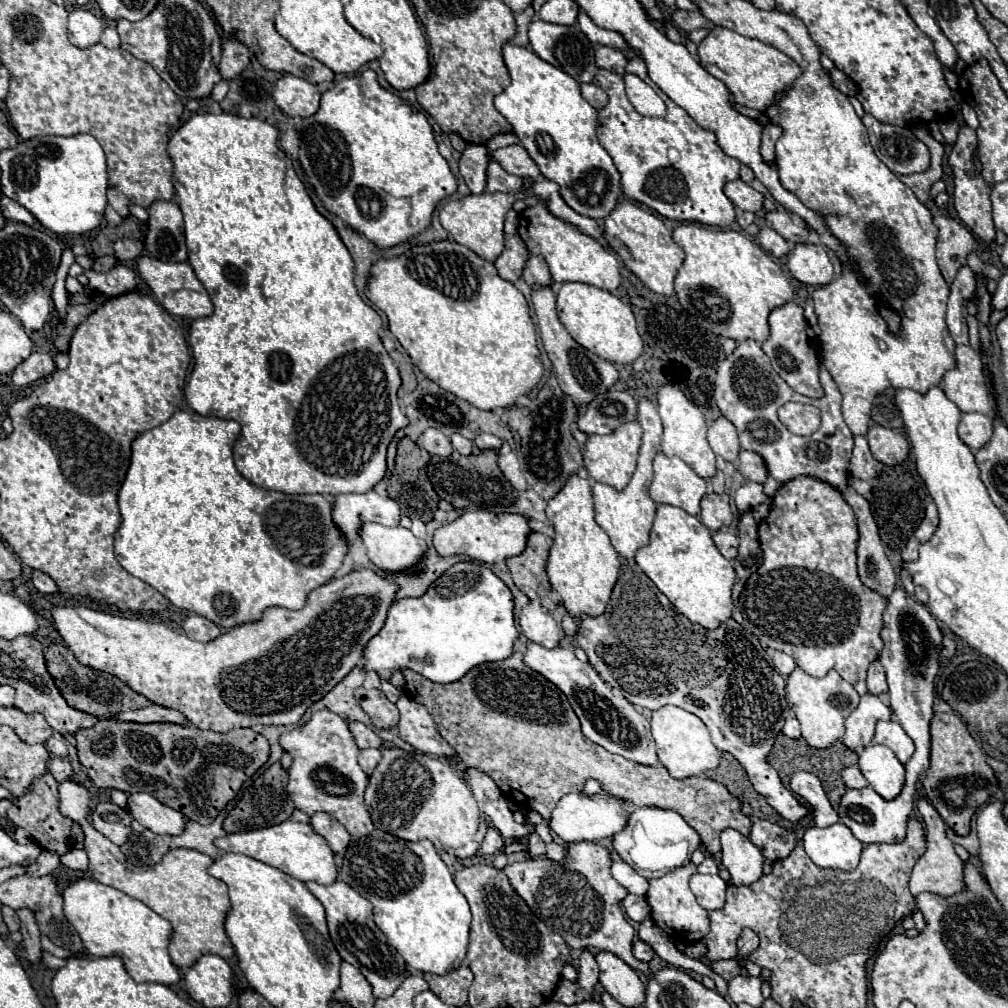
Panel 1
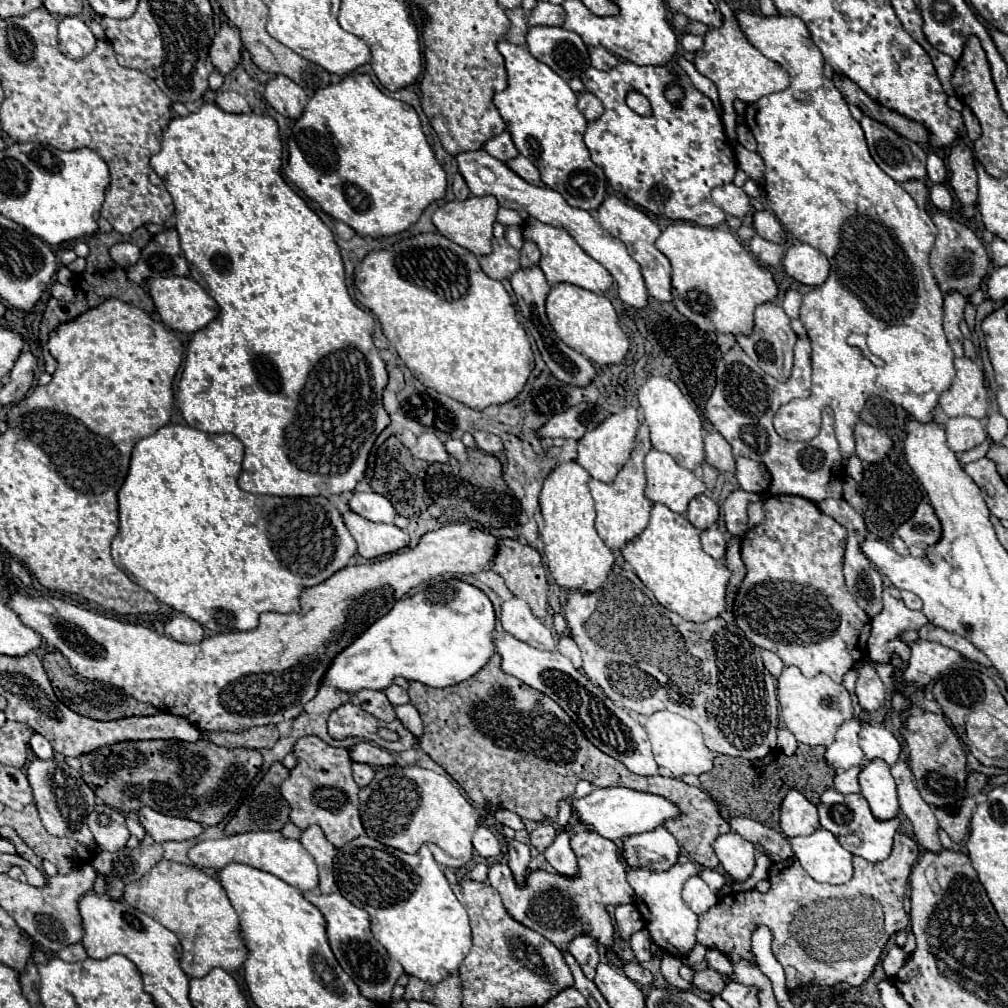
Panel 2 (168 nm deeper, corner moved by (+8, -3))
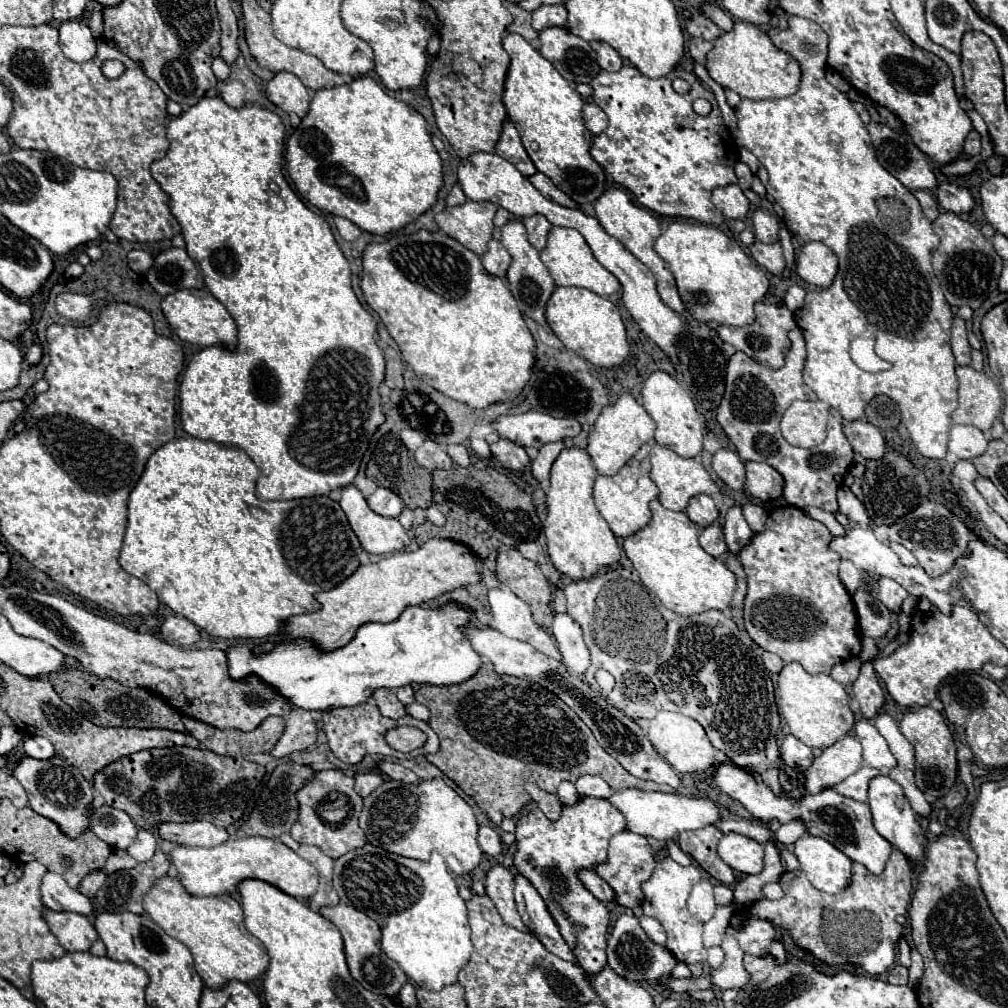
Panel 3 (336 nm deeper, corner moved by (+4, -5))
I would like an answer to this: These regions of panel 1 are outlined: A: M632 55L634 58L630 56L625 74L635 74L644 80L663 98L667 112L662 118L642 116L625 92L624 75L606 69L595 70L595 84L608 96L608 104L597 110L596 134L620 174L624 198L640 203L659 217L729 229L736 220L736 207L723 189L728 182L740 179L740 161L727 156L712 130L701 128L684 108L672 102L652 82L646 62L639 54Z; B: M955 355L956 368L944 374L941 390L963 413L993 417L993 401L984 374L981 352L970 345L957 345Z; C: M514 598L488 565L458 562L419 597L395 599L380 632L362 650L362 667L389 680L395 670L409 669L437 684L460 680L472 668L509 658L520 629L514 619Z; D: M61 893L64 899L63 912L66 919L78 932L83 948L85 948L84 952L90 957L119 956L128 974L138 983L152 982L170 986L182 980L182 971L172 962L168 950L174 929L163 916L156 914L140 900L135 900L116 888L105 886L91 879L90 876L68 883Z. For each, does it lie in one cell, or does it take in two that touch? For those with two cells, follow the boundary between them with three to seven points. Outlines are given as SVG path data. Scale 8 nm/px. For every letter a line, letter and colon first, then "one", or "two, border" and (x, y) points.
A: one
B: one
C: one
D: one

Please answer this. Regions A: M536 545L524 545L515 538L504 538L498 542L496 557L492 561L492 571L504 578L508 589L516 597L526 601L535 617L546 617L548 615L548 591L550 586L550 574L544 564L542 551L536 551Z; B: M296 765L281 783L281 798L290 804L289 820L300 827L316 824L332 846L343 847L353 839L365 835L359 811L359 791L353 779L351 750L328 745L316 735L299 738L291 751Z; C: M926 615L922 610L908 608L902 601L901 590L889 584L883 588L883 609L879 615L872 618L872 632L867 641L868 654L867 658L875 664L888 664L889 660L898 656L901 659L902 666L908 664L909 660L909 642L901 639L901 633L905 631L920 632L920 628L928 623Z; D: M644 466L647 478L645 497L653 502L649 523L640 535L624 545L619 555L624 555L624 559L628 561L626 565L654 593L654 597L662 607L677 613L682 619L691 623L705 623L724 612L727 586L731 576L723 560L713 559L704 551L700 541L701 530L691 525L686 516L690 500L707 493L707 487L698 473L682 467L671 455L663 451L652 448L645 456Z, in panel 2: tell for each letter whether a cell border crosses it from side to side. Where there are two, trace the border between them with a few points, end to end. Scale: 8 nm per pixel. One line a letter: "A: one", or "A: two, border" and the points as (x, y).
A: one
B: one
C: one
D: two, border (653, 503), (661, 502), (671, 510), (685, 515)

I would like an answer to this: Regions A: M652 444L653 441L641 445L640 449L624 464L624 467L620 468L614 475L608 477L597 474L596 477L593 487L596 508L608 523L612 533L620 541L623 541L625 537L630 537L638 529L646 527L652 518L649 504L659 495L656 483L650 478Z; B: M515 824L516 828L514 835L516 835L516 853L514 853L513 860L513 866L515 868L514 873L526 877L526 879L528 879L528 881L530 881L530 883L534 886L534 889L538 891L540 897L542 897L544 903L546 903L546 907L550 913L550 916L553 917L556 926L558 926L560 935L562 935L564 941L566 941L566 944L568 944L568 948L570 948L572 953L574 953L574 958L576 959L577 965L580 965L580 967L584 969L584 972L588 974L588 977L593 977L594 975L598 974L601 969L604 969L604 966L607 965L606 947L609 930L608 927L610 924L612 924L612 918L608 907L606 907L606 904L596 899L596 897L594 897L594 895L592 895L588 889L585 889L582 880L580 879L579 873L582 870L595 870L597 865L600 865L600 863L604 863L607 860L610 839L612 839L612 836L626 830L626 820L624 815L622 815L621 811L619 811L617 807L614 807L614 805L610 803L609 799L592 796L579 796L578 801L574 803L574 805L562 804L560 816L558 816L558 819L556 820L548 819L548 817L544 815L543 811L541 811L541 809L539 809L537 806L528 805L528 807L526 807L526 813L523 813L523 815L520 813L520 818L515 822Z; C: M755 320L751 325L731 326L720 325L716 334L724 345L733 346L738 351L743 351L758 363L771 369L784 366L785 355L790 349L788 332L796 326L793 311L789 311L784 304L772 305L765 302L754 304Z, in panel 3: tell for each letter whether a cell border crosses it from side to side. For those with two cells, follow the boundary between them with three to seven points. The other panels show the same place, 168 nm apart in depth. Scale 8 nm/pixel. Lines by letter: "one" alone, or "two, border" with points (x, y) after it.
A: one
B: one
C: one

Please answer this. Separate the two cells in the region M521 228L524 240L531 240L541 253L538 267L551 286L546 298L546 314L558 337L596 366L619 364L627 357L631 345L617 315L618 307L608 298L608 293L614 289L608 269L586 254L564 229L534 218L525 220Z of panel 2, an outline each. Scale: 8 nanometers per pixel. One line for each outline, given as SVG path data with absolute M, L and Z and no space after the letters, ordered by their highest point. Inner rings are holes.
M534 218L525 220L521 228L524 240L531 240L538 247L541 253L538 267L546 276L546 281L550 286L557 285L557 283L571 283L592 293L605 295L614 289L613 278L608 269L586 254L564 229L551 227Z
M557 283L551 286L545 308L549 323L558 337L596 366L612 367L627 357L630 340L622 329L618 307L609 300L608 295L592 293L571 283Z

